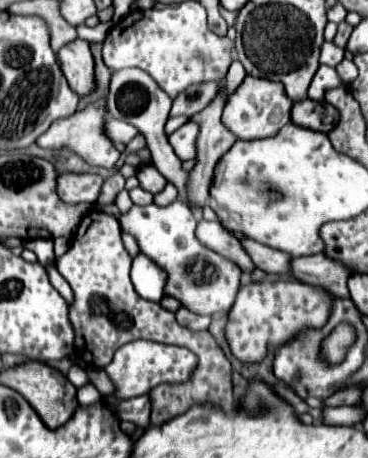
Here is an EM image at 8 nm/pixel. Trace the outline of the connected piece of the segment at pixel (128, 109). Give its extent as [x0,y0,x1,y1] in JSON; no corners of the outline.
[107,69,189,201]

